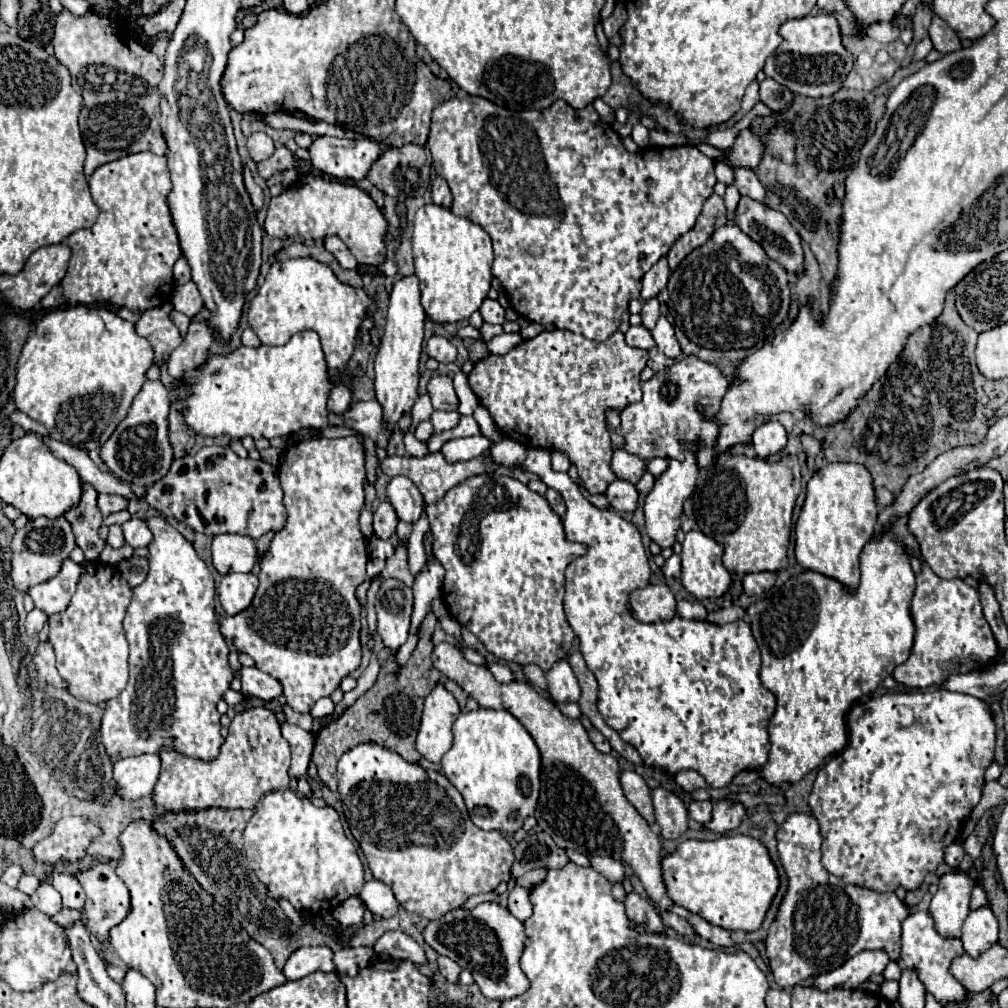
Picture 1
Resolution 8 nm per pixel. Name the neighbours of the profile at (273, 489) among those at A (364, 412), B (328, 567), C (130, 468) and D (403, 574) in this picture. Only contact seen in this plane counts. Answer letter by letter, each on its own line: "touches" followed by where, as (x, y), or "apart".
A: apart
B: touches (282, 500)
C: touches (163, 475)
D: apart

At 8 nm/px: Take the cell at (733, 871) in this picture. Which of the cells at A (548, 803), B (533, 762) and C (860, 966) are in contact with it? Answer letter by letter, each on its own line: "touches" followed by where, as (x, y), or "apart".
A: touches (663, 880)
B: apart
C: apart

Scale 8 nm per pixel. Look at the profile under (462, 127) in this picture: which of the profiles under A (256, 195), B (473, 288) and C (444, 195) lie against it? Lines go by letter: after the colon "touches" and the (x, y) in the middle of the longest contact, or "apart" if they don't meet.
A: apart
B: touches (487, 234)
C: touches (448, 187)

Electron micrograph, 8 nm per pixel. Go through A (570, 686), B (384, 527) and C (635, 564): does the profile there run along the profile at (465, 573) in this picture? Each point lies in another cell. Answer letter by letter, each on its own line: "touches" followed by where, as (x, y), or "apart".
A: touches (554, 664)
B: apart
C: touches (565, 577)

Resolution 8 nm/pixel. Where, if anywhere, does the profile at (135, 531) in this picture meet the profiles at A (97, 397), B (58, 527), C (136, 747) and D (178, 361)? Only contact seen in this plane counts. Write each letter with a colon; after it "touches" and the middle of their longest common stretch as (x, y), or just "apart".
A: apart
B: apart
C: touches (150, 531)
D: apart

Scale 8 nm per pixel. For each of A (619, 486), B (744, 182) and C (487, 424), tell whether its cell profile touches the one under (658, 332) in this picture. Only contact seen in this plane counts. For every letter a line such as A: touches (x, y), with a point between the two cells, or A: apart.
A: apart
B: apart
C: apart

